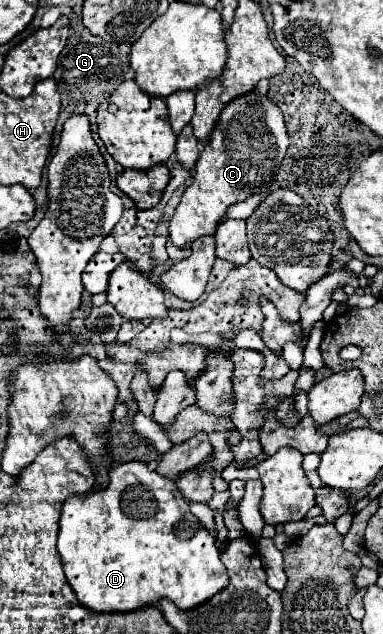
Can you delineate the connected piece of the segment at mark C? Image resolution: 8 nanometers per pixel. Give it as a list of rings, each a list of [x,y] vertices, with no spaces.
[[[261,92],[239,96],[223,108],[211,142],[199,154],[193,170],[195,182],[185,190],[169,224],[169,240],[179,246],[191,246],[201,236],[215,236],[217,224],[225,218],[227,208],[247,200],[255,192],[269,192],[281,160],[289,148],[289,136],[281,110]]]

